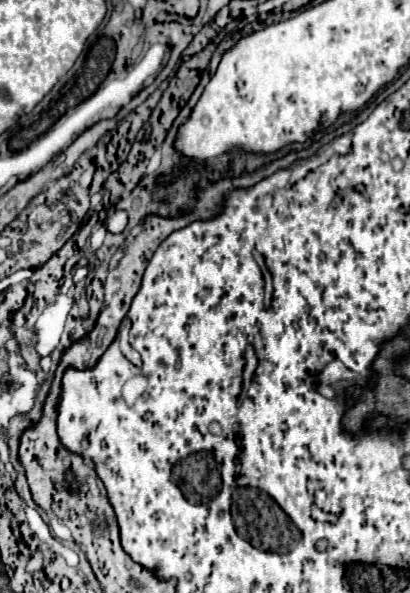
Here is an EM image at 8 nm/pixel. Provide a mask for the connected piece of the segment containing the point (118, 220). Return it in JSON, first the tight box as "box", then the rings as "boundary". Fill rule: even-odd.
{"box":[106,210,128,232],"boundary":[[[114,210],[114,212],[108,216],[106,224],[108,224],[110,232],[122,232],[122,230],[126,228],[126,224],[128,224],[128,214],[122,212],[122,210]]]}

